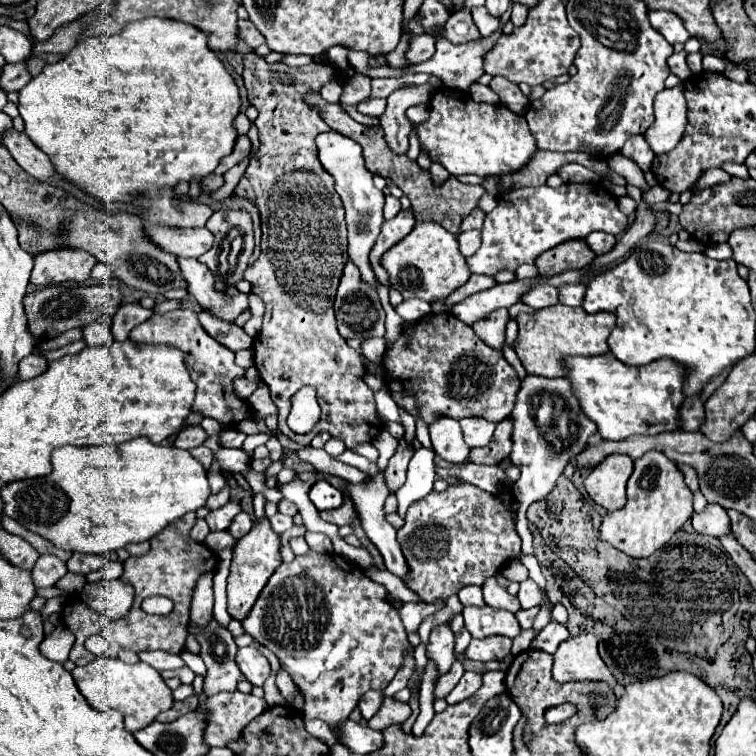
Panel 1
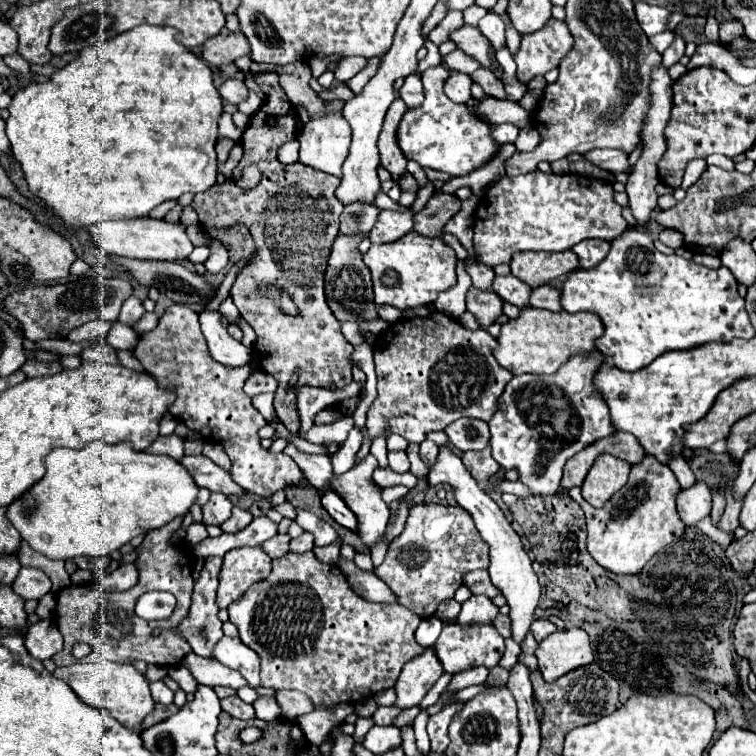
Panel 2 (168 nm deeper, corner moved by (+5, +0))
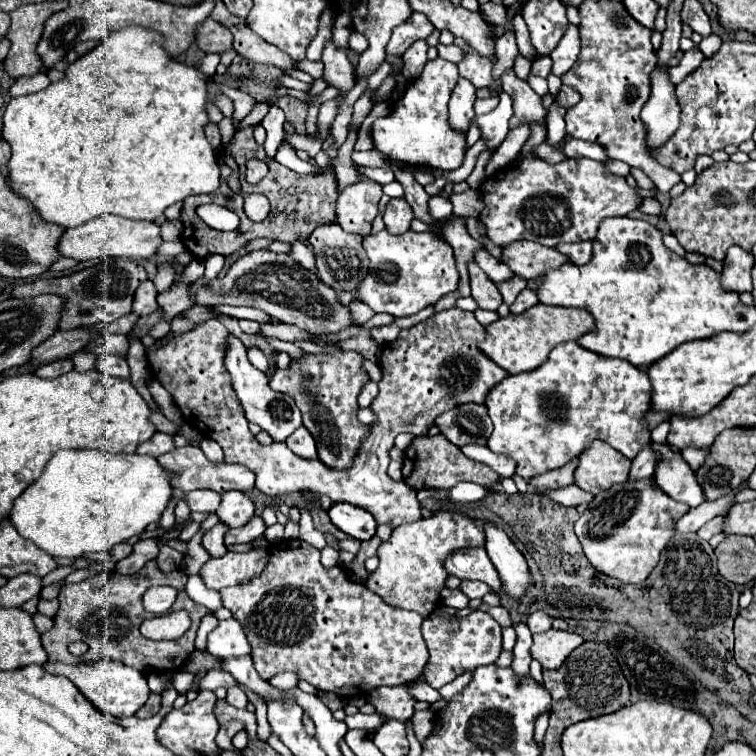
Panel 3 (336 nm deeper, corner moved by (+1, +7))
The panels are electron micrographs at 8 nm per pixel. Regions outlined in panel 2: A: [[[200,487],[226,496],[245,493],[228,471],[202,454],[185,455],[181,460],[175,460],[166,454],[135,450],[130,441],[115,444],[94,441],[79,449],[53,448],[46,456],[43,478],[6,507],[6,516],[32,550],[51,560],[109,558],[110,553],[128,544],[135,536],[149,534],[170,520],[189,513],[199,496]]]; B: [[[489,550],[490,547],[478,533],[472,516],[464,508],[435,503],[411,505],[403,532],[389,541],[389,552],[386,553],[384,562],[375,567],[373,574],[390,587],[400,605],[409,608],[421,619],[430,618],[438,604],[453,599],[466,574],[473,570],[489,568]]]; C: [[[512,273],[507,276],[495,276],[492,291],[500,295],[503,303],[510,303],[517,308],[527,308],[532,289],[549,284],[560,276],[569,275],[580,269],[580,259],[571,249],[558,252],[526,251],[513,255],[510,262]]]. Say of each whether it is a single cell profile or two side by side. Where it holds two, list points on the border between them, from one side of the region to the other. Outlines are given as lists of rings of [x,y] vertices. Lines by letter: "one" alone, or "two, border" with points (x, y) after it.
A: two, border (179, 460), (190, 474), (199, 487)
B: one
C: two, border (511, 274), (525, 281), (533, 288)

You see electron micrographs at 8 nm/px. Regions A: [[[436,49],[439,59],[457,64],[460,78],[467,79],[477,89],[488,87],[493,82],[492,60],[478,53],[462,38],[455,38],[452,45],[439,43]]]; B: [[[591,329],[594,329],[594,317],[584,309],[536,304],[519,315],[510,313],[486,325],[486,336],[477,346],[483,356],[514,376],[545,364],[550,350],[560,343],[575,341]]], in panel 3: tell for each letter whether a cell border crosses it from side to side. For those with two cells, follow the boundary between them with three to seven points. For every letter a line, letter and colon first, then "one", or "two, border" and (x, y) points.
A: two, border (452, 44), (455, 44), (462, 52), (462, 58), (457, 64)
B: one

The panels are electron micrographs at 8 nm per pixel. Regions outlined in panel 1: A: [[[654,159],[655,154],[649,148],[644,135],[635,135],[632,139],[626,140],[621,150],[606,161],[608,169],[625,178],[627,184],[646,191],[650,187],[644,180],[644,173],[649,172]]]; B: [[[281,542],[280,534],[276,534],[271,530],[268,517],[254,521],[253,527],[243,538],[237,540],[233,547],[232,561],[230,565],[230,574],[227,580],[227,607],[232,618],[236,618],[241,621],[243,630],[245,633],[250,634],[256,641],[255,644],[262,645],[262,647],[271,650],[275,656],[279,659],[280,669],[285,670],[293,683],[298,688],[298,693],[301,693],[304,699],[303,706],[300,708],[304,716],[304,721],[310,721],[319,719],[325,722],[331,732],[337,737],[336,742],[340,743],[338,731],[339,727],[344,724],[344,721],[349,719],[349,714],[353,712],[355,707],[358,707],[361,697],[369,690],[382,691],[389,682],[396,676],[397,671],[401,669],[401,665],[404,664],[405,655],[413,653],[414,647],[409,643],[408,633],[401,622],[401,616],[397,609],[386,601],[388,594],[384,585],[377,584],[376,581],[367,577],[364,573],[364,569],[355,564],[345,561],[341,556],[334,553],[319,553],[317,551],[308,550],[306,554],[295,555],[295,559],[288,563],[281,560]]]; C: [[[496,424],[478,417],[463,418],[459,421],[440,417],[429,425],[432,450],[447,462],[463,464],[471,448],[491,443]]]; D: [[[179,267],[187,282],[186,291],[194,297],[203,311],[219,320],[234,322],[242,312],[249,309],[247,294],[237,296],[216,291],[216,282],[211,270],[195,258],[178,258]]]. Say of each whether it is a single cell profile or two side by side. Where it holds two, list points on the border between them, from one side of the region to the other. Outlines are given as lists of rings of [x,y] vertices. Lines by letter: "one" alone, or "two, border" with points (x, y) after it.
A: two, border (618, 153), (620, 152), (628, 157), (643, 173)
B: two, border (282, 562), (268, 578), (241, 621)
C: two, border (458, 421), (462, 431), (462, 439), (470, 448)
D: one

